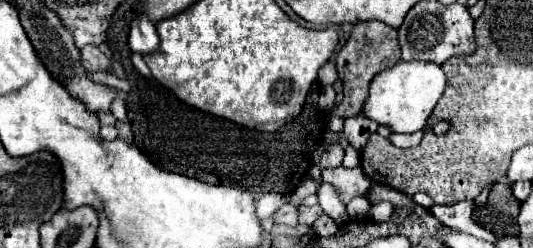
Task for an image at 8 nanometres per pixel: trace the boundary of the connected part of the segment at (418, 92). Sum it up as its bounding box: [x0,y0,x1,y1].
[362,62,446,132]

